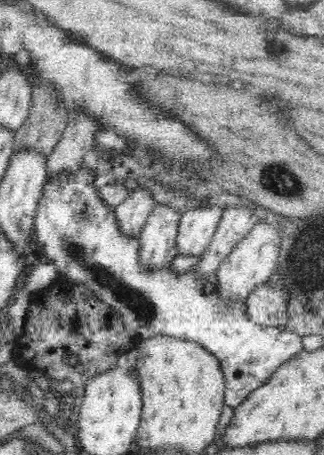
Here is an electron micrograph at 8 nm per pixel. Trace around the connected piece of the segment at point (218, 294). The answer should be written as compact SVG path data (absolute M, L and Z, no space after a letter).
M83 160L74 169L50 170L34 209L32 228L37 238L36 246L42 248L42 254L56 267L60 278L90 288L101 302L116 310L126 326L141 338L174 335L200 341L220 360L226 377L225 404L237 409L278 366L302 352L304 336L294 330L253 322L247 300L223 294L217 271L181 271L174 267L174 261L146 265L142 261L140 235L126 233L122 229L116 207L106 202L100 189L96 188L97 174L95 167L90 168Z

